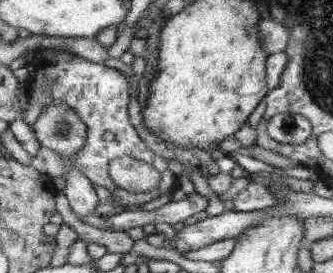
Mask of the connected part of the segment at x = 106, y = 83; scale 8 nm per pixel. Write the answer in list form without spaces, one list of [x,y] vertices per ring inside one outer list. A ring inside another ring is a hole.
[[[61,49],[47,50],[53,52],[55,60],[53,60],[53,62],[45,61],[39,62],[39,64],[35,63],[35,65],[40,65],[46,78],[50,80],[51,103],[63,103],[70,106],[75,111],[75,115],[79,115],[79,119],[83,119],[83,125],[87,127],[86,145],[81,147],[80,151],[74,156],[72,166],[81,174],[85,175],[93,184],[104,186],[113,195],[118,196],[120,203],[126,208],[140,207],[145,204],[145,202],[150,202],[154,198],[160,197],[165,192],[176,191],[177,188],[179,188],[178,177],[167,167],[168,160],[148,150],[145,142],[139,137],[137,130],[135,130],[135,126],[129,121],[127,105],[129,104],[130,93],[129,83],[125,75],[115,68],[109,68],[103,65],[103,63],[95,64],[82,56],[74,55],[73,53],[68,53]],[[122,156],[130,156],[137,160],[143,160],[151,164],[151,166],[154,166],[162,174],[161,184],[149,193],[132,193],[125,190],[119,190],[115,181],[109,176],[108,163],[114,158],[121,158]]]

